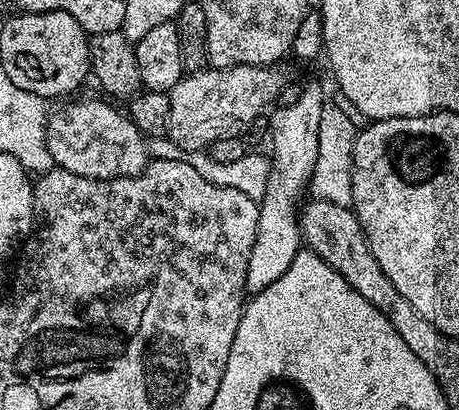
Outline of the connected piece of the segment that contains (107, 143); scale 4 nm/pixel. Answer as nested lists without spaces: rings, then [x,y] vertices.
[[[86,99],[83,103],[70,103],[63,111],[49,116],[44,146],[61,170],[89,179],[119,179],[138,175],[145,169],[147,140],[129,114],[121,115],[110,103]]]

